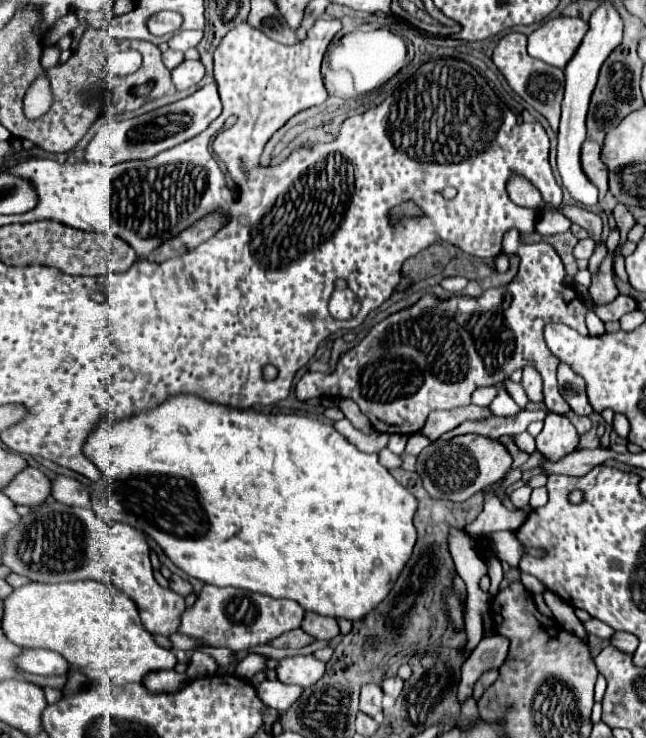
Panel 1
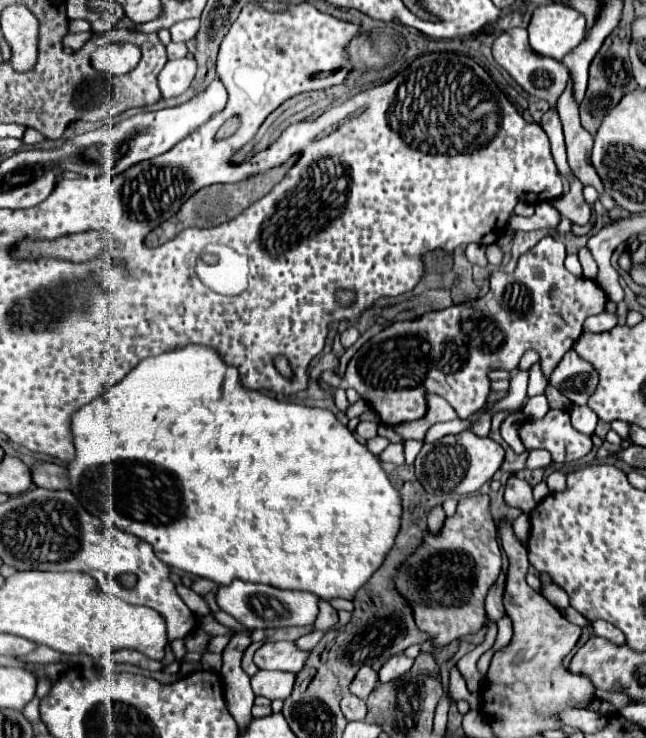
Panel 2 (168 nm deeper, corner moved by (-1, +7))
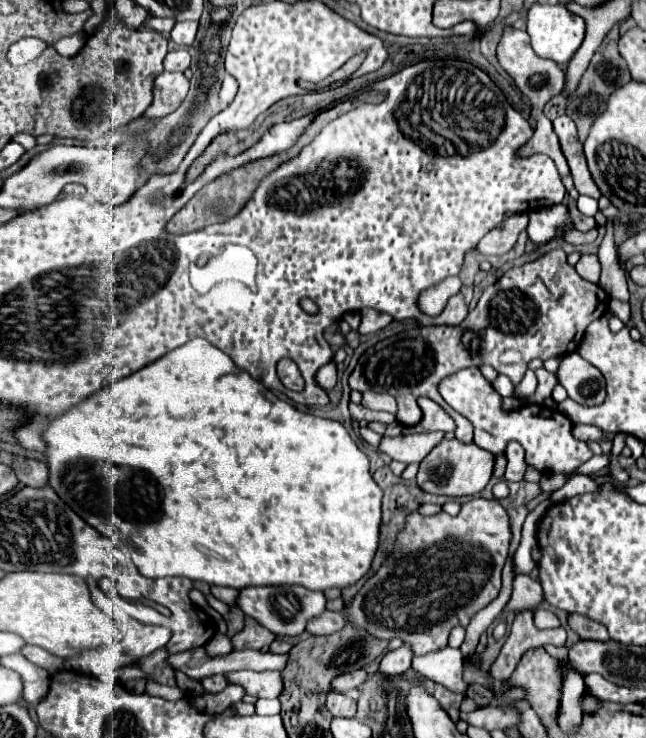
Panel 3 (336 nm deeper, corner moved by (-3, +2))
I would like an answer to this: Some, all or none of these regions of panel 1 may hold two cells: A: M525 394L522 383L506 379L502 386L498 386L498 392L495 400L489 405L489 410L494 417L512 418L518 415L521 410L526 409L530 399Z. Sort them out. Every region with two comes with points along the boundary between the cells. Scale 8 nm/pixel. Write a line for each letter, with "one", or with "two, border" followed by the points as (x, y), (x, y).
A: two, border (502, 385), (510, 397), (522, 409)

